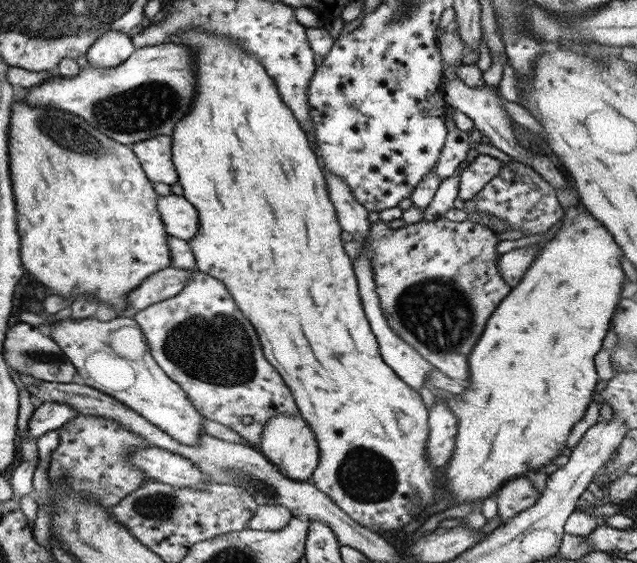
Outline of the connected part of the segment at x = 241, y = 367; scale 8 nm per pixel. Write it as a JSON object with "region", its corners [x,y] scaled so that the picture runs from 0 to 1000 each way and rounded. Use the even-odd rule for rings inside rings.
{"region":[[[298,478],[298,494],[279,522],[217,551],[206,565],[220,583],[242,643],[268,679],[283,686],[316,741],[361,760],[399,798],[407,790],[408,766],[421,742],[460,739],[466,732],[460,705],[436,659],[413,634],[402,588],[370,547],[358,515],[344,497],[314,480]],[[383,739],[394,742],[396,750],[380,753]]]}

